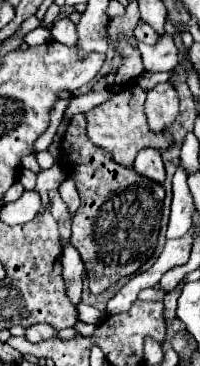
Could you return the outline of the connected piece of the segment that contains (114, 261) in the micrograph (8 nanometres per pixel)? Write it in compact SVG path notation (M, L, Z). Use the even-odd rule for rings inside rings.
M77 113L63 139L61 165L75 173L81 197L81 205L73 217L71 243L85 263L91 293L101 295L121 277L137 273L137 269L153 255L161 229L165 189L161 183L139 175L133 167L111 163L107 151L99 151L99 147L89 143L85 127L85 113Z

